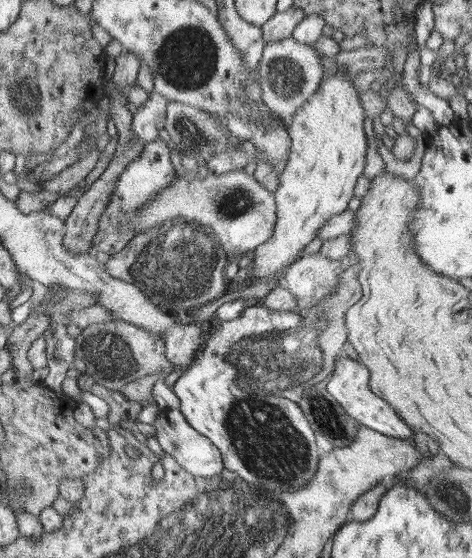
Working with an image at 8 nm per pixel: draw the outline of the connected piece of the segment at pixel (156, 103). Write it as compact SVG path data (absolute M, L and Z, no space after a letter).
M153 90L149 93L144 106L139 107L133 116L132 133L136 139L144 144L159 139L158 131L165 128L168 101L170 100Z

